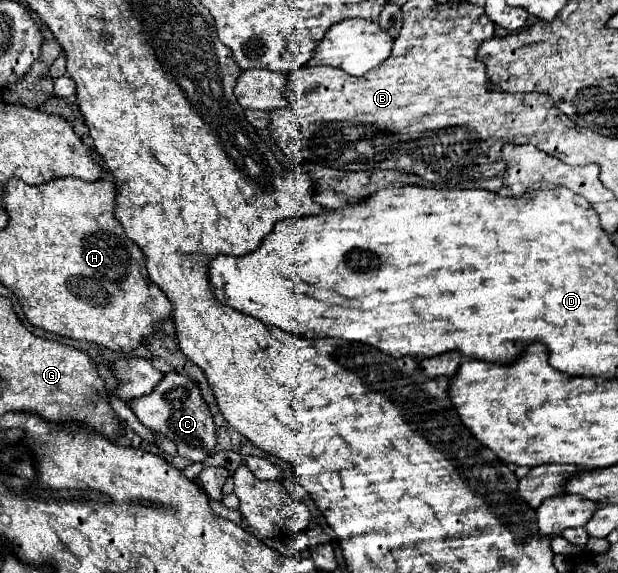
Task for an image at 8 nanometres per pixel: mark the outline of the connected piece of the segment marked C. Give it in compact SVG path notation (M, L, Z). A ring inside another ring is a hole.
M174 371L164 373L160 385L156 385L152 393L130 401L130 409L146 427L174 441L178 447L178 455L182 455L192 463L204 461L204 457L216 445L216 429L214 429L214 421L208 411L208 405L204 403L198 385L182 373L174 373Z

